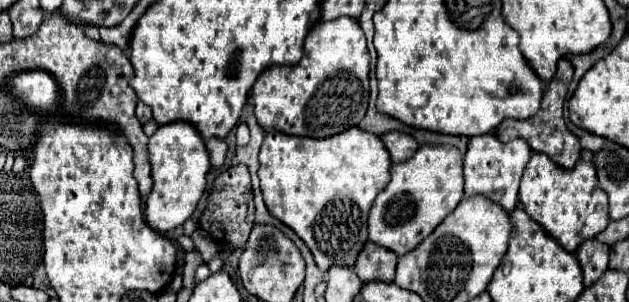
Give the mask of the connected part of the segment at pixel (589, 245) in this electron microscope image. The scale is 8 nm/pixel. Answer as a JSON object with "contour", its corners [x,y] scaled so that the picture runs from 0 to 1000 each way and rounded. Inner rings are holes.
{"contour":[[[932,795],[919,815],[916,848],[928,901],[928,947],[938,947],[967,887],[967,815],[951,795]]]}

